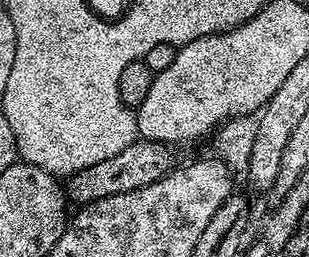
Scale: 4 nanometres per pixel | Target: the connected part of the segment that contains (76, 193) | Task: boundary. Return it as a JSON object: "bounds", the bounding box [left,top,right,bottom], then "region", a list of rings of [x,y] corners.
{"bounds":[64,139,175,206],"region":[[[135,139],[124,151],[112,155],[112,159],[104,159],[104,163],[96,163],[78,173],[69,174],[64,188],[67,198],[75,201],[75,206],[90,205],[94,201],[104,199],[108,195],[118,195],[124,191],[132,191],[144,187],[148,183],[156,183],[175,168],[174,153],[169,144],[164,141],[148,141]]]}

